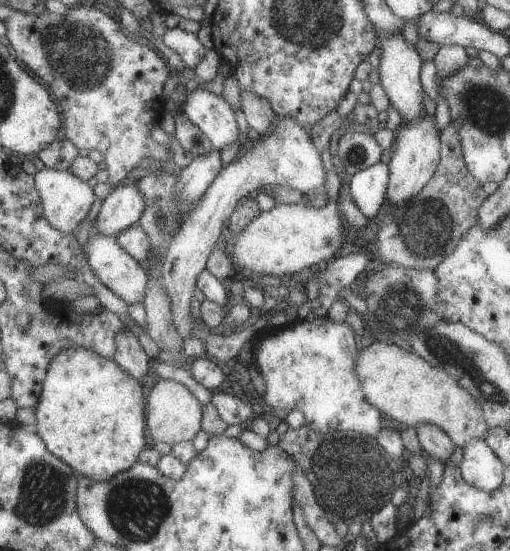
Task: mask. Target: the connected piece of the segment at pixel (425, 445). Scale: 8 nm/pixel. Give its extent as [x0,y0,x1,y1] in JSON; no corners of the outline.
[413,424,455,463]

